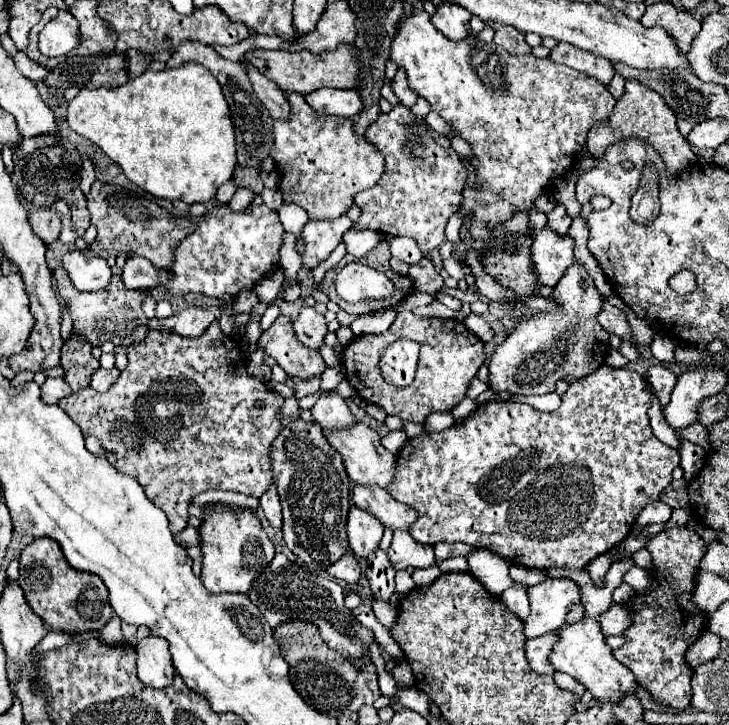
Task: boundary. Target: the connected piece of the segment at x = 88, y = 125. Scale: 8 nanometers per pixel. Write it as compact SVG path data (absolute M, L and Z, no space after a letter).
M186 63L178 69L164 71L148 69L144 75L116 89L102 87L98 91L80 91L68 103L66 121L70 129L90 139L112 161L116 161L128 181L160 199L180 199L188 205L208 203L214 199L216 189L228 181L228 175L232 175L232 167L238 165L228 103L220 91L216 77L210 75L206 67L196 67L196 63Z

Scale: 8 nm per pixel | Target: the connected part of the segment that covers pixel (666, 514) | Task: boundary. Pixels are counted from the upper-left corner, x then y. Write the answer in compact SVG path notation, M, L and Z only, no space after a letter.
M656 501L656 503L646 505L646 507L640 511L640 515L638 515L638 519L636 519L636 525L642 529L642 527L652 525L652 523L666 523L666 521L670 519L670 515L672 515L672 507L668 507L668 505L662 503L662 501Z

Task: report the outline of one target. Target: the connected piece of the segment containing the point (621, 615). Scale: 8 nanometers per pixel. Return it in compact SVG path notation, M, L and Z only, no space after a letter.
M614 603L604 615L598 617L598 623L600 623L600 629L606 637L608 635L622 635L624 627L628 627L628 623L630 623L628 609Z

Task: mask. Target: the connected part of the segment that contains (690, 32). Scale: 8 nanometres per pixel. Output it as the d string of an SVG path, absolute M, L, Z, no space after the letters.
M664 1L646 7L646 13L640 19L640 23L644 27L656 27L656 25L664 27L672 35L672 39L676 41L676 45L682 53L690 51L690 45L700 31L700 21L694 19L694 15L676 11L676 7L672 7L670 3L664 3Z

